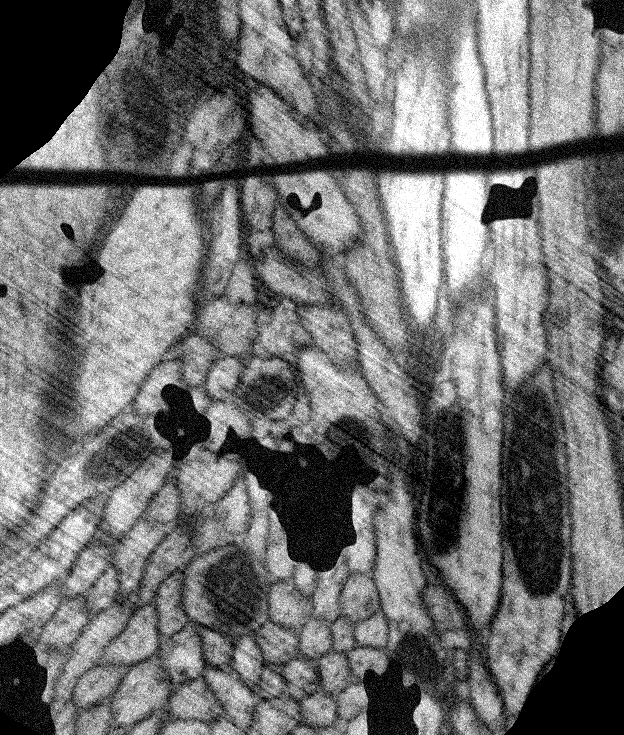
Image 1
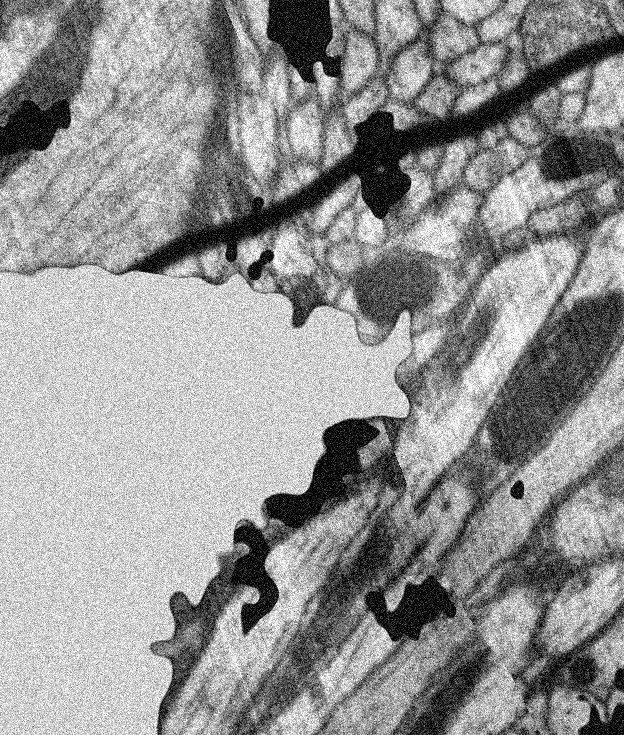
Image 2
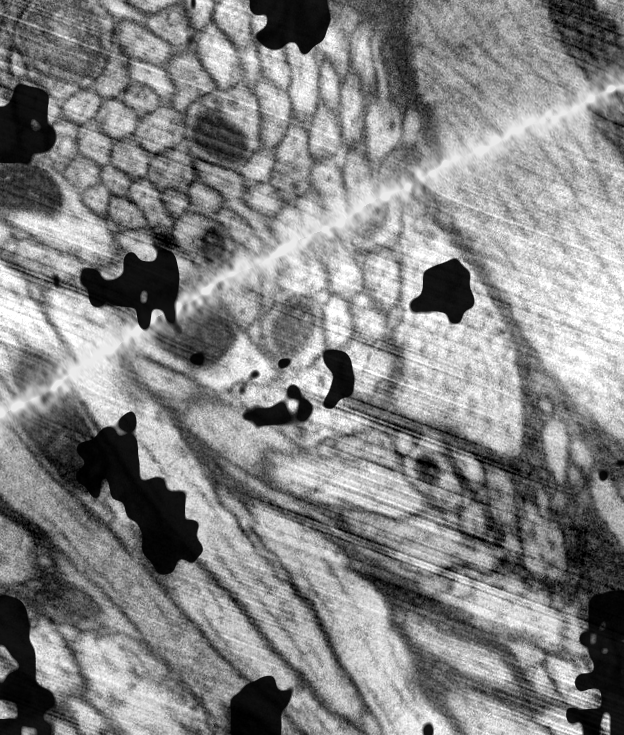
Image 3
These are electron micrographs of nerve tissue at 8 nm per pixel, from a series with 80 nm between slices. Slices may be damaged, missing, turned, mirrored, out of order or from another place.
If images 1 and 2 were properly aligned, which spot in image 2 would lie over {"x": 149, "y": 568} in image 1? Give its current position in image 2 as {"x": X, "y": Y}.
{"x": 318, "y": 109}

